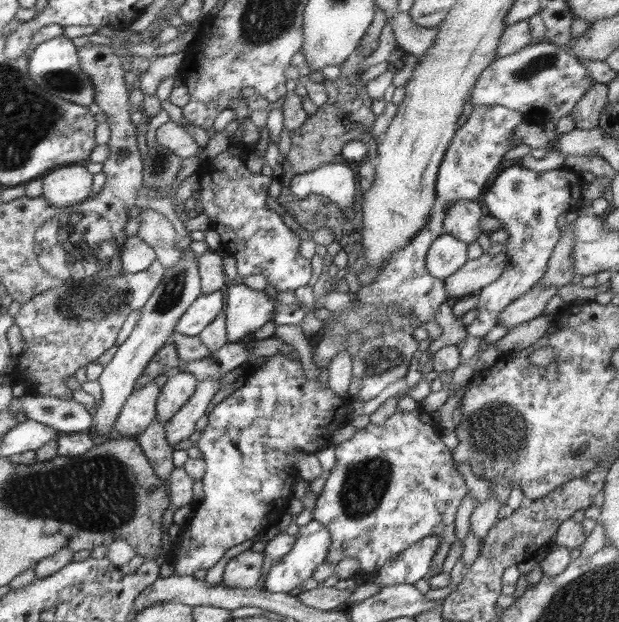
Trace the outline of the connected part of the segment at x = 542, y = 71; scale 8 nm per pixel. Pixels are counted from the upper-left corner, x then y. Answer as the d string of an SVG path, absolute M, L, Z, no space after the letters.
M537 41L511 55L498 57L483 71L470 97L472 107L502 105L518 111L524 121L544 125L568 116L572 108L593 86L593 78L578 58L563 47Z

